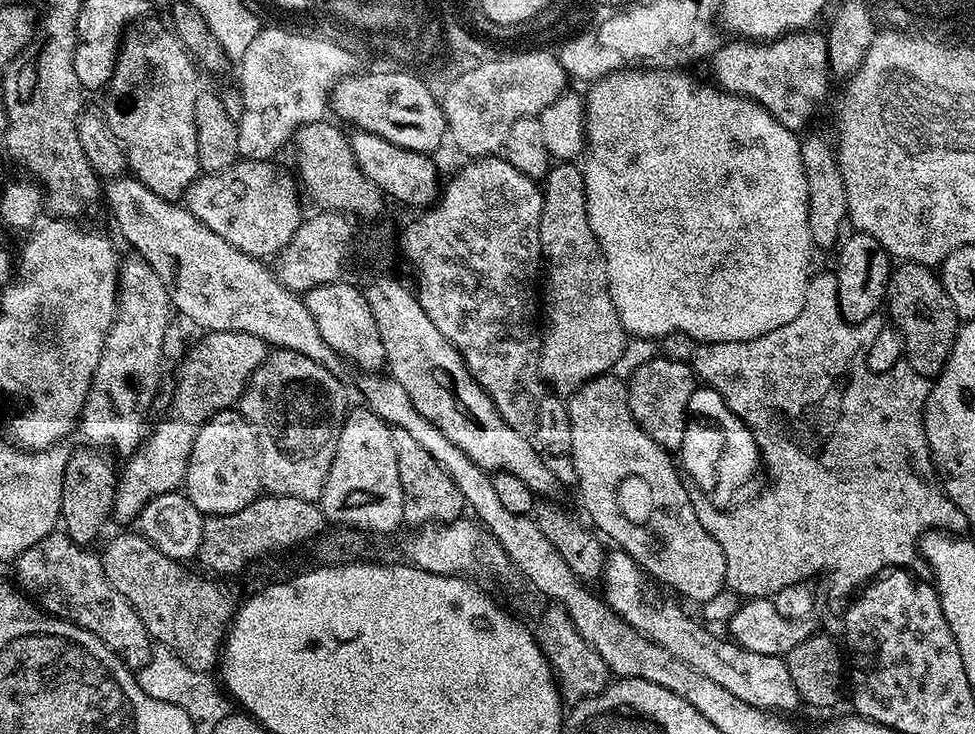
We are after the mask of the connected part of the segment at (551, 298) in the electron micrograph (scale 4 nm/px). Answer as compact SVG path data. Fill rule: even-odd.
M572 162L557 163L549 169L548 175L544 178L542 191L544 200L542 221L539 222L539 242L541 259L544 265L544 277L542 282L548 286L548 332L540 332L538 340L538 347L540 350L539 370L541 379L544 380L553 391L560 394L571 394L583 385L585 381L592 380L596 376L605 375L613 369L616 360L623 354L624 347L628 343L628 335L626 331L624 331L623 326L621 326L621 320L618 318L617 312L613 308L613 302L608 292L608 283L604 274L603 259L600 255L600 249L597 246L597 242L593 237L593 232L590 230L588 215L585 212L583 171Z

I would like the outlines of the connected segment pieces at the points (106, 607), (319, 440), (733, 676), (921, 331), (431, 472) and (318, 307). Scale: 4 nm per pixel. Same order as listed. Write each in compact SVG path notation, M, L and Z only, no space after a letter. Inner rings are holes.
M53 531L15 560L15 583L48 615L90 630L90 634L112 649L129 668L142 669L153 656L154 641L134 606L107 580L101 557L92 550L76 544L63 531Z
M282 347L269 351L249 377L238 411L256 432L260 483L271 495L319 501L330 462L334 462L340 427L350 408L340 378L309 356Z
M621 561L605 563L602 584L608 587L606 601L609 607L631 627L654 638L674 658L689 664L698 674L722 686L722 690L730 690L730 694L743 704L773 714L792 714L788 712L801 707L802 701L791 682L790 670L780 656L745 651L728 638L710 638L707 627L703 623L695 624L690 617L684 616L680 608L651 608L644 601L644 592L640 589L641 571L635 565Z
M912 261L899 263L888 278L885 303L891 323L902 333L905 352L912 352L912 336L920 340L920 344L916 344L916 364L920 364L920 348L924 348L924 368L917 368L915 372L929 378L938 376L946 358L942 346L950 348L956 341L959 316L944 292L937 273L924 264ZM912 316L916 316L916 332L912 332Z
M392 428L392 445L398 458L398 474L404 495L404 524L417 526L434 525L437 522L453 521L465 511L466 505L455 482L448 477L442 465L430 455L410 434L401 428Z
M325 283L311 288L303 297L303 302L316 319L316 329L319 330L326 346L340 353L347 363L349 360L350 363L365 368L370 372L368 374L372 374L385 367L382 338L379 337L378 326L375 325L374 315L371 314L363 291L359 287L356 289L344 283Z

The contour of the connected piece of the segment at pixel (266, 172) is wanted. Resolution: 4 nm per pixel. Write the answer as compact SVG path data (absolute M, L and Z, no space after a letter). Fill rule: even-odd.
M240 158L221 172L197 176L186 193L188 211L210 226L218 238L226 238L230 246L248 256L264 258L275 248L287 249L302 223L300 200L296 197L295 186L287 184L273 164L267 160Z

